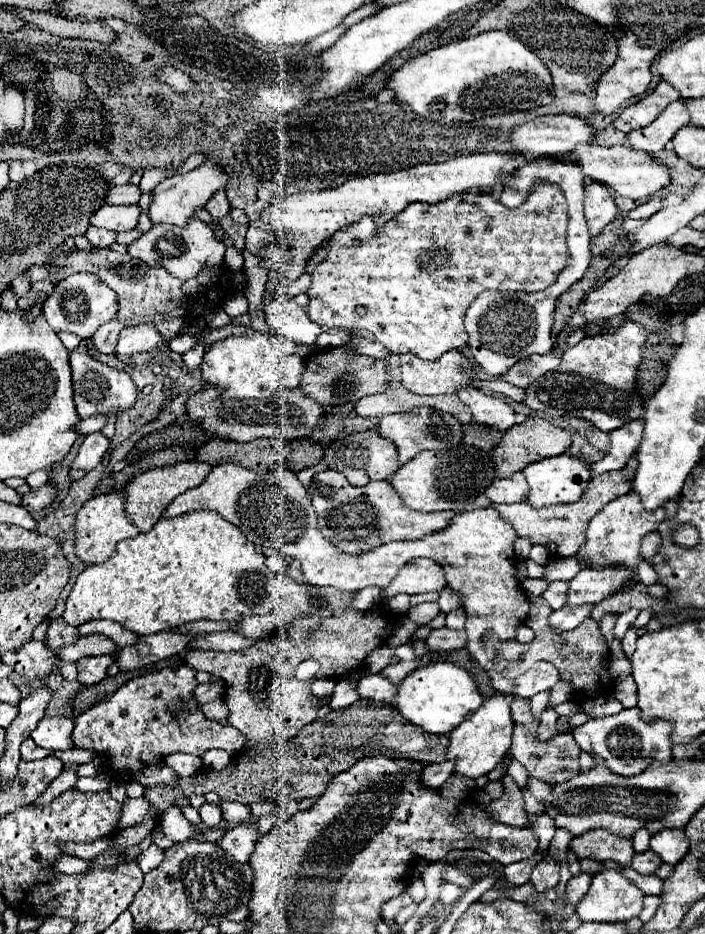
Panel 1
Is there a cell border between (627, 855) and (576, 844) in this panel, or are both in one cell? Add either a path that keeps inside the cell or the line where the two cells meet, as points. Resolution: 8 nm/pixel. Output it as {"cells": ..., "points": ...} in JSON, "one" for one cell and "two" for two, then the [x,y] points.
{"cells":"one","points":[[624,855],[603,847]]}

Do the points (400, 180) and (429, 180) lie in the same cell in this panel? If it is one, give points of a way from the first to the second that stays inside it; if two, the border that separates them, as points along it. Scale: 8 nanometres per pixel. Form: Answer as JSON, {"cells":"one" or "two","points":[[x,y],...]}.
{"cells":"one","points":[[415,186]]}

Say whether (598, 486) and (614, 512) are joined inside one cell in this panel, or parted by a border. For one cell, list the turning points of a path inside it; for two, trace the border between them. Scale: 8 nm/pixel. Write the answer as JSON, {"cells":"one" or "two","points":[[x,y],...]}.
{"cells":"two","points":[[574,556],[578,553],[580,546],[583,546],[586,541],[586,530],[591,519],[613,499],[621,498],[632,490]]}

